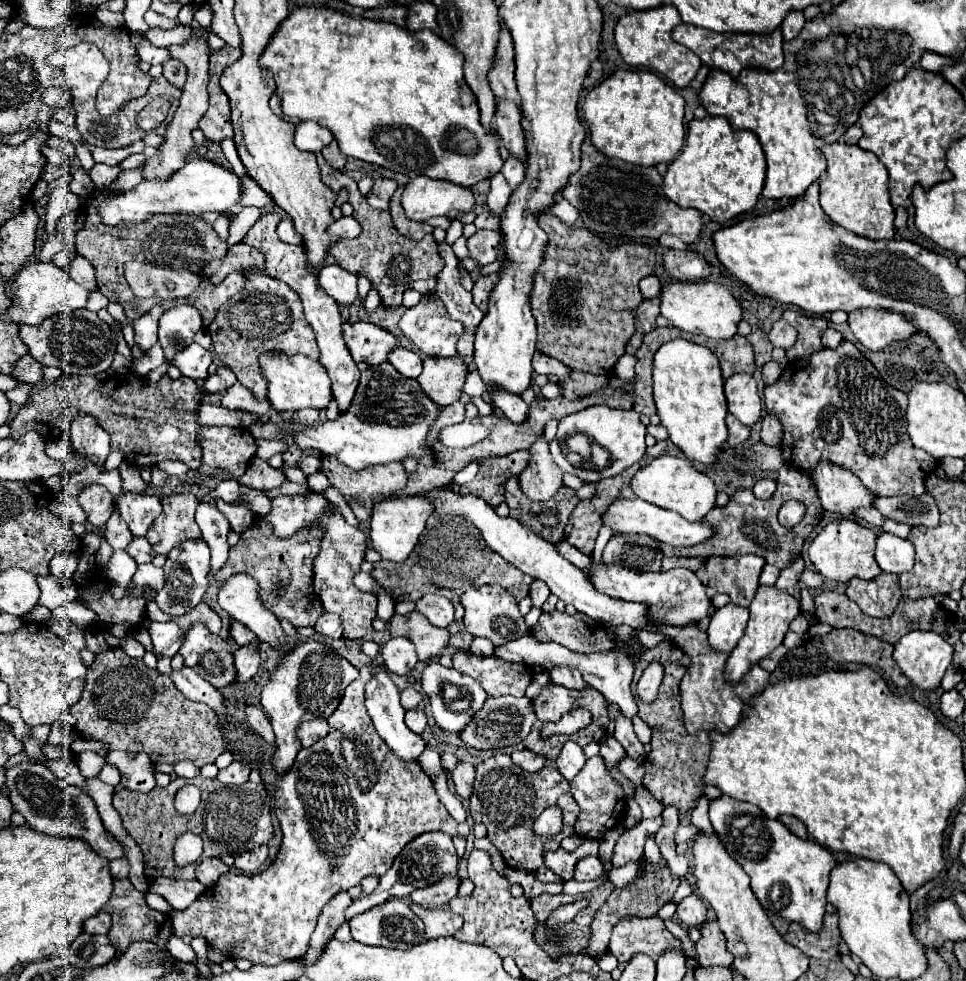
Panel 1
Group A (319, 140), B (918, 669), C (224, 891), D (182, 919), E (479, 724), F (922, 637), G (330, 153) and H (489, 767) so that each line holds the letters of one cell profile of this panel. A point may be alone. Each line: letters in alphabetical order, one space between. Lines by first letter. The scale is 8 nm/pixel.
A
B F
C D
E
G
H

